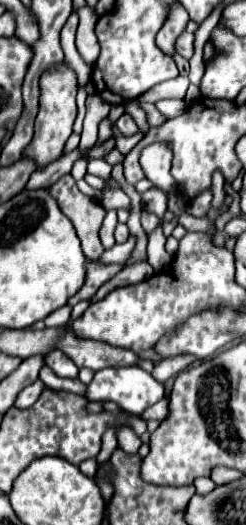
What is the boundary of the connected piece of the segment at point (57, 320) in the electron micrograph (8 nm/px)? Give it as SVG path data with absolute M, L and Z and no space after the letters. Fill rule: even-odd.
M65 305L51 313L45 319L36 322L33 326L25 328L25 330L42 330L43 328L63 326L70 320L70 313L71 307Z

